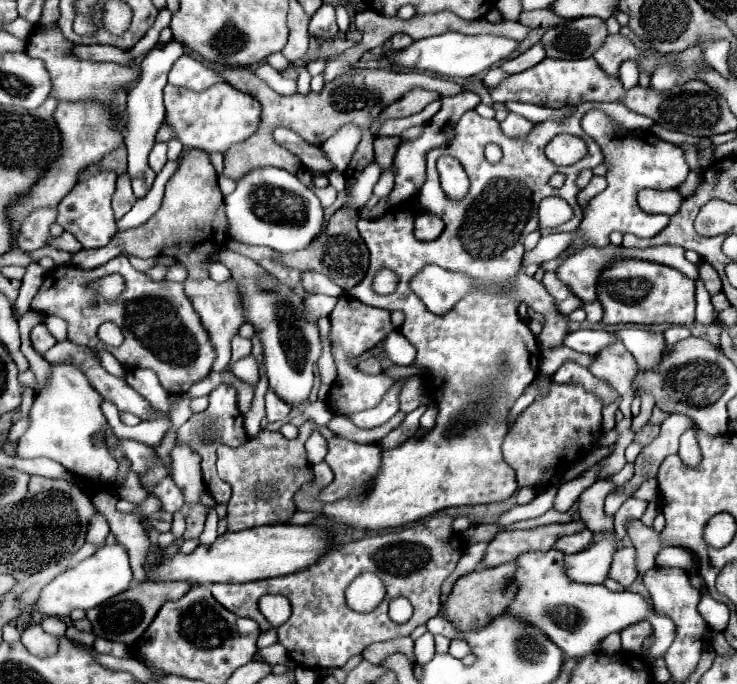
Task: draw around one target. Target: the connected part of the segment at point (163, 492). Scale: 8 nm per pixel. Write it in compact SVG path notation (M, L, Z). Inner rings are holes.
M168 476L154 486L151 494L155 494L156 496L160 494L162 502L164 502L164 510L168 510L170 514L174 514L174 512L184 504L180 488L178 488L178 486L168 478Z

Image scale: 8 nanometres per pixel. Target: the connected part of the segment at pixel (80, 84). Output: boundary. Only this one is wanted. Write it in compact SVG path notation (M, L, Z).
M58 24L50 26L38 26L28 36L26 54L32 58L38 58L46 64L46 70L52 80L52 96L60 100L100 100L112 98L112 112L122 112L126 106L126 92L124 88L130 88L138 80L138 72L128 66L120 66L114 62L94 62L94 60L82 60L72 54L74 44L64 38Z

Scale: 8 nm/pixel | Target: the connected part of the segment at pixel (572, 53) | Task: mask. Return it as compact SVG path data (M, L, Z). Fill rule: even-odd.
M578 18L570 20L564 26L550 28L542 42L548 58L590 58L608 36L606 22L600 18Z

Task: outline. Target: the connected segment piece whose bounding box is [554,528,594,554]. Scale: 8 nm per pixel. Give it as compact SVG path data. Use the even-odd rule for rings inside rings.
M586 528L582 532L578 532L578 534L570 534L570 536L558 538L558 542L556 542L554 548L560 550L560 552L564 552L564 554L576 554L576 552L588 548L590 542L592 542L592 538L594 538L594 534Z

